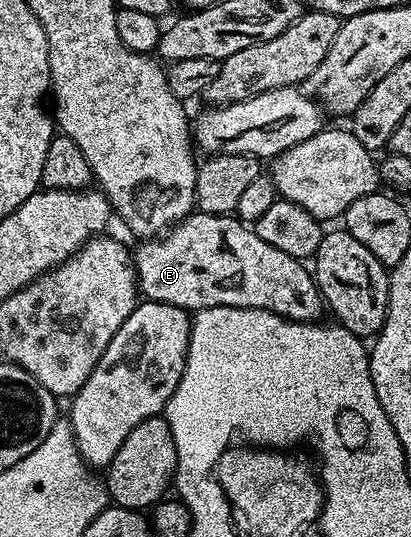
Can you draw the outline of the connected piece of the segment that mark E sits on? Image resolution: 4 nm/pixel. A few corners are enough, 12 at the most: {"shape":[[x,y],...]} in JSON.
{"shape":[[193,211],[134,249],[149,301],[321,320],[301,258]]}

